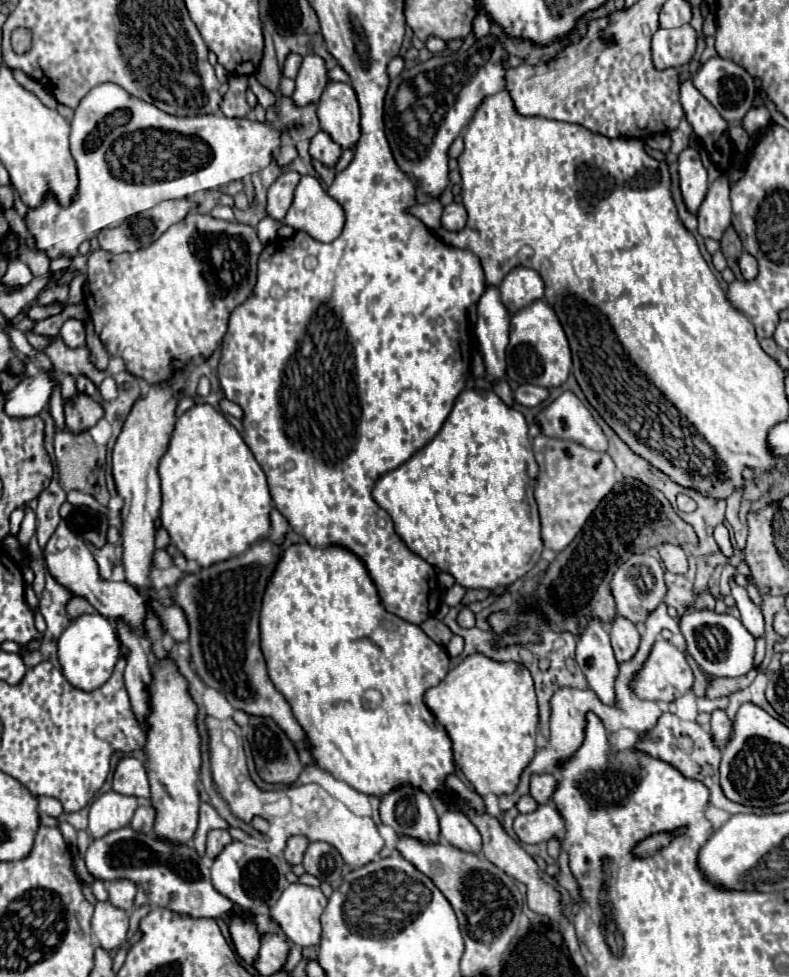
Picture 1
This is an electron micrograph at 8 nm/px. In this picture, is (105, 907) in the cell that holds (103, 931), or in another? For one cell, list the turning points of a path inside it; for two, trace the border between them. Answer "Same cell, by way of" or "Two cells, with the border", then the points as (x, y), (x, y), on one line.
Same cell, by way of (101, 918)

